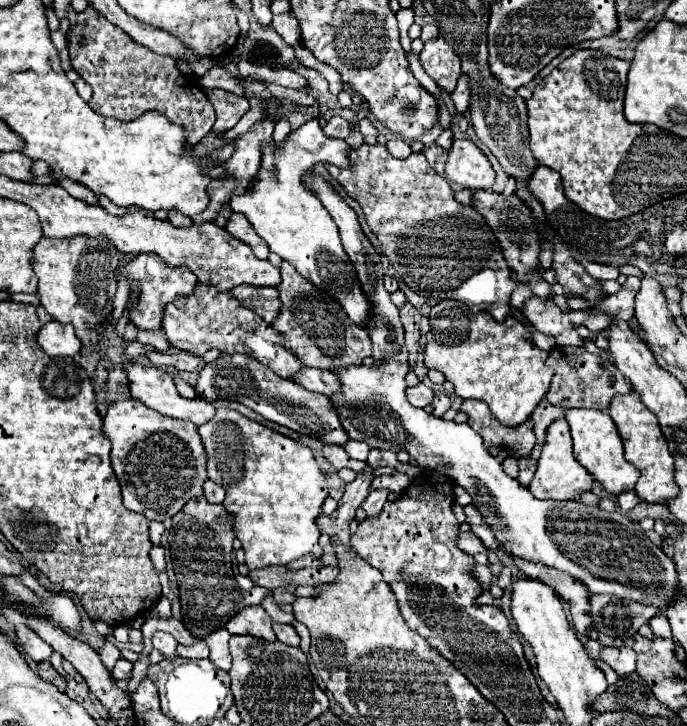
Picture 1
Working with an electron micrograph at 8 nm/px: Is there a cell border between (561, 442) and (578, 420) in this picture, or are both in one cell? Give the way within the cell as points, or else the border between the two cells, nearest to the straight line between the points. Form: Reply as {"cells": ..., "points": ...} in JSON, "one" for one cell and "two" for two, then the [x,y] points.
{"cells":"two","points":[[565,416],[573,439],[574,457],[592,475],[595,481]]}

